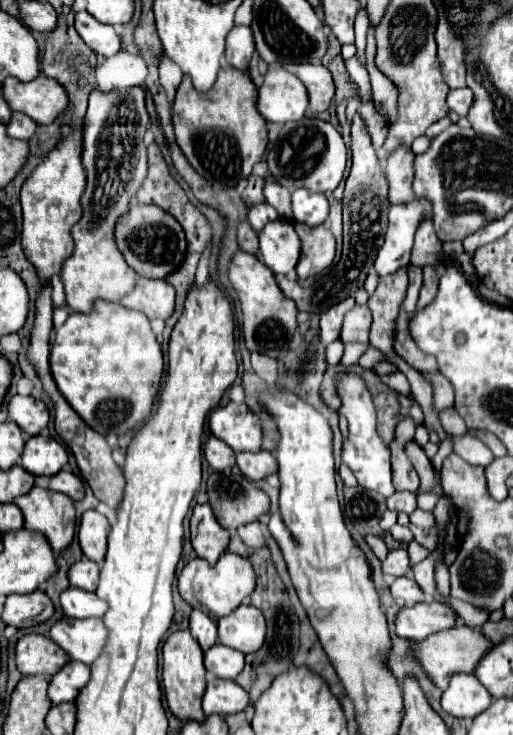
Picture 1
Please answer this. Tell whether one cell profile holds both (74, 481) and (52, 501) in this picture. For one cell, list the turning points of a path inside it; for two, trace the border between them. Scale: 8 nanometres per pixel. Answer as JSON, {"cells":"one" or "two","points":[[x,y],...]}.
{"cells":"two","points":[[48,489],[52,490],[53,492],[60,492],[61,494],[66,494],[67,496],[69,496],[71,500],[74,501]]}

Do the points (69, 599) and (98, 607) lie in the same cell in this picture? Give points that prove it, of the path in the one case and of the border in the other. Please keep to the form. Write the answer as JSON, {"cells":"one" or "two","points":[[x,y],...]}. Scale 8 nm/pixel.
{"cells":"one","points":[[71,596]]}

